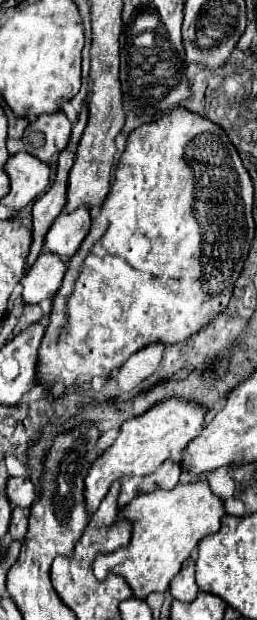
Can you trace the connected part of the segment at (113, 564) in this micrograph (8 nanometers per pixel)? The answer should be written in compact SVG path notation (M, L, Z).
M208 481L178 483L170 491L138 495L122 509L122 517L134 523L130 545L108 555L98 555L94 575L96 579L106 579L108 573L122 575L138 599L146 599L152 591L166 591L178 575L182 561L190 557L202 537L220 529L224 515L224 501L212 493Z

